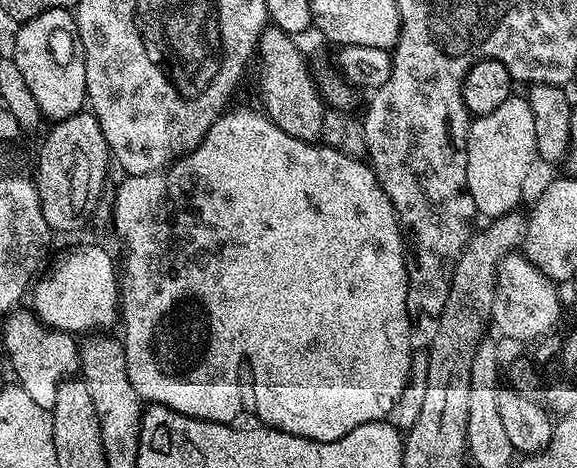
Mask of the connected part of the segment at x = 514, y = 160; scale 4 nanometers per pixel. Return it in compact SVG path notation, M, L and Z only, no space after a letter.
M512 93L493 113L472 118L467 138L467 188L480 216L500 219L520 206L527 174L537 163L536 149L533 109L529 109L529 101L522 94Z

